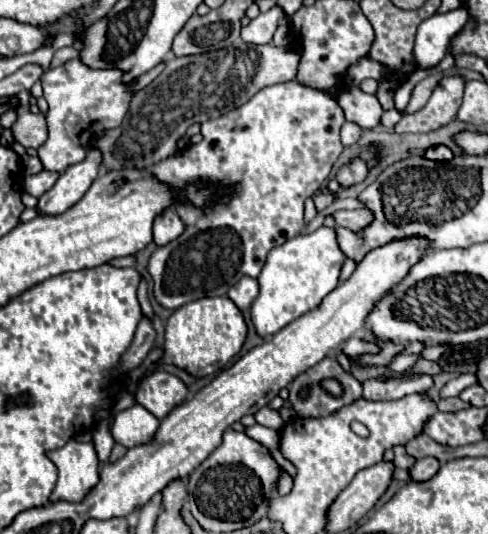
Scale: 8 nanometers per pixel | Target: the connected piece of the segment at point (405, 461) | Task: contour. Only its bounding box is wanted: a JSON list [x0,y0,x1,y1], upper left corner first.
[393,446,416,472]

